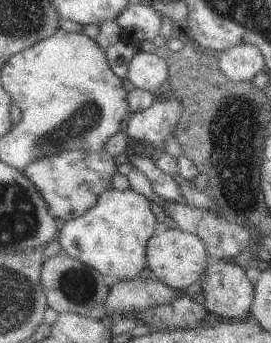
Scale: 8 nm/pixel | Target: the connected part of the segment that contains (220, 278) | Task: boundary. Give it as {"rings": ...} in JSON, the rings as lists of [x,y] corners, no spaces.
{"rings":[[[209,260],[199,281],[204,295],[204,306],[218,317],[241,321],[251,316],[255,292],[245,269],[227,260]]]}

